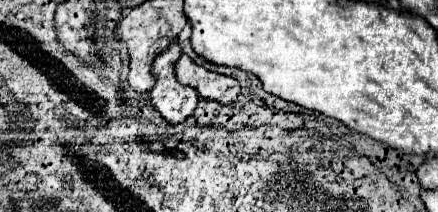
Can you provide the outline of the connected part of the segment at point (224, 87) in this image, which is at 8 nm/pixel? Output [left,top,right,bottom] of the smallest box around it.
[175,54,239,104]

